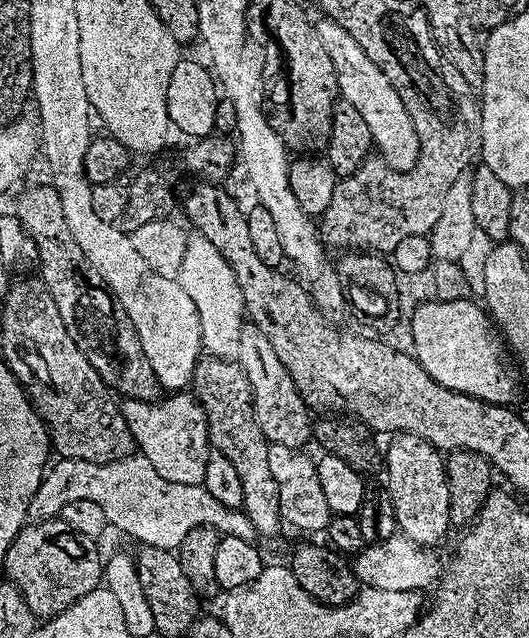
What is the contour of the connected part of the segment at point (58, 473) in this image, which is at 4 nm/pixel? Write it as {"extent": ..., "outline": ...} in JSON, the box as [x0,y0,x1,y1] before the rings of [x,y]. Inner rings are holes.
{"extent":[28,452,252,551],"outline":[[[138,452],[105,464],[72,458],[59,458],[56,463],[44,473],[37,492],[31,497],[28,519],[51,520],[69,500],[93,500],[114,529],[116,526],[124,530],[144,546],[178,551],[181,540],[200,528],[210,528],[220,535],[252,537],[251,521],[243,515],[242,509],[221,504],[201,484],[173,484],[173,480],[165,480]]]}

